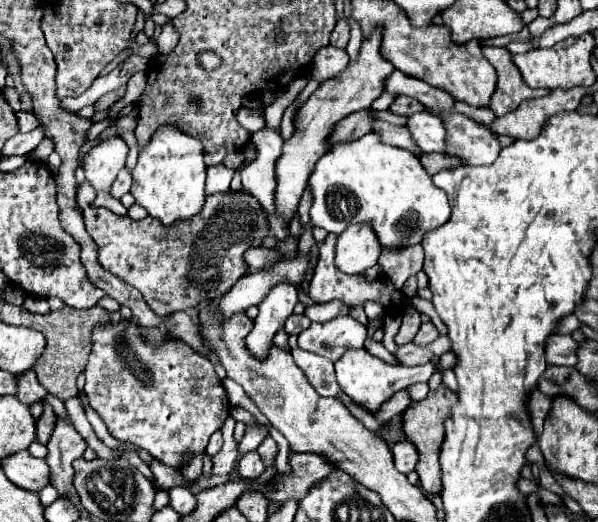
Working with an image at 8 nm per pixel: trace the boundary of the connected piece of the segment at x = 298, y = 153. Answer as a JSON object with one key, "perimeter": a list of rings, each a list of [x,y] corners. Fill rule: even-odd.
{"perimeter":[[[376,28],[372,34],[364,36],[358,58],[350,60],[346,70],[340,76],[328,78],[320,84],[320,88],[304,102],[304,106],[300,108],[296,120],[294,120],[294,136],[290,140],[284,142],[284,154],[280,158],[280,162],[276,162],[276,180],[278,180],[278,188],[276,188],[276,214],[268,216],[270,220],[270,234],[278,236],[280,240],[284,240],[288,222],[292,220],[300,196],[306,188],[308,176],[314,170],[314,164],[320,156],[326,154],[328,150],[328,132],[332,130],[332,126],[350,116],[356,110],[364,110],[368,108],[382,92],[384,92],[384,82],[386,78],[394,72],[394,66],[382,58],[380,54],[380,40],[382,32],[380,28]]]}

